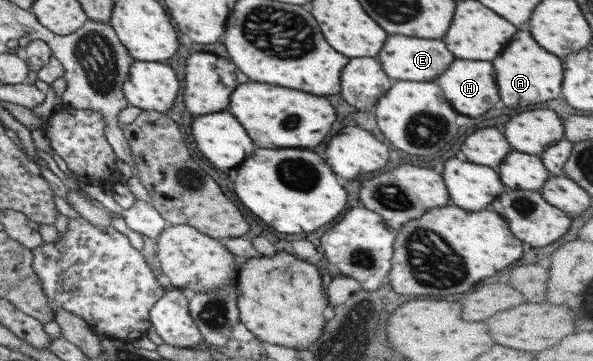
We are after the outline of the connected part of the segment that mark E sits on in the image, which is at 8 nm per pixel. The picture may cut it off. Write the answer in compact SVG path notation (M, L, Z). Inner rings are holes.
M387 36L383 48L377 54L377 60L383 72L395 81L433 82L441 76L441 72L453 62L453 54L445 50L441 40L425 40L425 38L409 38L409 36Z

